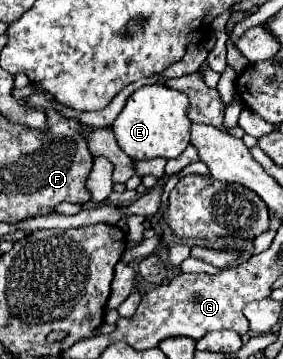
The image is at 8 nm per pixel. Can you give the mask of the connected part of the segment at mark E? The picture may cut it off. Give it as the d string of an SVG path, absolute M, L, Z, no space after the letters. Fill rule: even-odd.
M162 84L142 86L128 100L112 124L118 146L134 160L176 158L190 144L190 120L186 116L188 98L182 92L172 92Z

